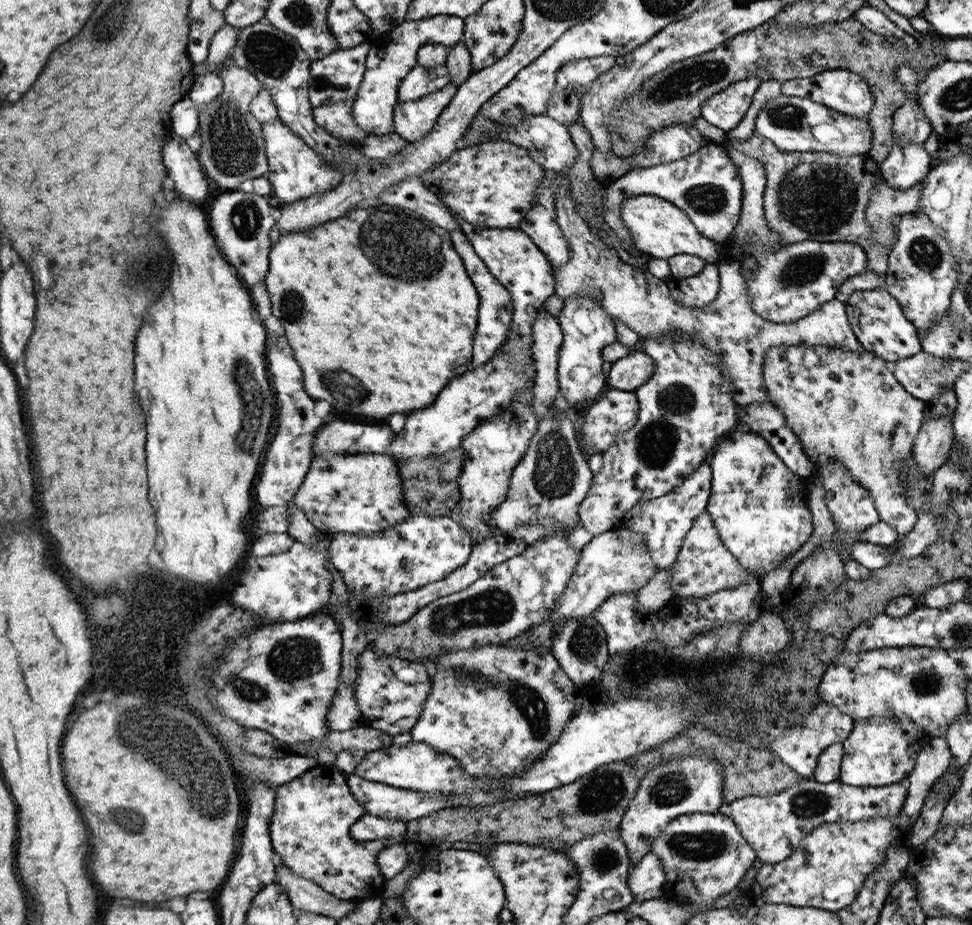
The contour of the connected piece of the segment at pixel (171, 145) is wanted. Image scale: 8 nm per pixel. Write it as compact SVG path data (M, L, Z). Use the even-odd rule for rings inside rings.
M176 134L166 140L166 166L170 166L170 178L182 198L196 204L208 198L208 182L202 174L203 166L198 164L196 154L188 148L188 144Z

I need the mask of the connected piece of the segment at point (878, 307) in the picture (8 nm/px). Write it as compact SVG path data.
M884 286L876 290L858 290L850 294L845 303L848 310L850 327L858 336L858 341L867 351L885 359L889 365L905 358L913 357L922 351L918 328L908 317L895 296L890 295Z

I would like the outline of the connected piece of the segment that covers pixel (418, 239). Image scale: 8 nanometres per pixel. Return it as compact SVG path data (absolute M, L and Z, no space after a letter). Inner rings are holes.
M379 203L359 205L352 208L346 215L329 220L320 226L310 228L310 230L301 230L300 232L287 232L274 239L269 252L270 268L264 283L271 300L272 315L276 316L283 324L286 330L288 344L294 350L294 358L300 364L304 372L304 390L311 398L316 400L326 400L332 405L331 412L340 416L340 420L353 421L356 416L366 416L376 421L384 421L396 412L408 415L414 413L414 410L426 408L433 405L436 396L440 390L456 376L472 368L473 364L473 345L476 341L477 318L479 312L479 295L472 279L468 277L464 262L453 245L452 235L445 228L433 223L430 219L423 217L422 214L400 208L398 206L380 205ZM384 224L386 236L380 236L380 232L374 228L370 230L370 236L360 236L360 230L372 228Z

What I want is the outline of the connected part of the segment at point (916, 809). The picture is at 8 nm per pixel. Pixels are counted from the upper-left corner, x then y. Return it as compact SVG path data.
M934 737L930 744L918 752L915 768L906 779L909 796L903 810L904 814L911 818L912 824L920 816L929 790L948 771L951 762L952 754L944 737Z

